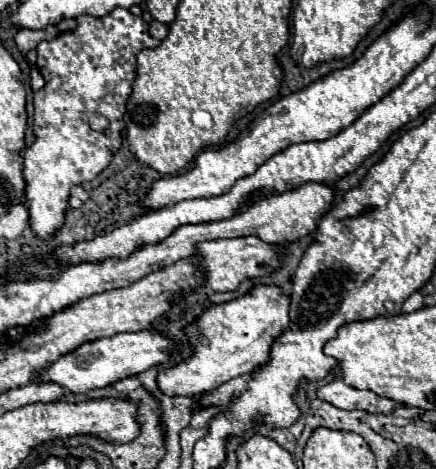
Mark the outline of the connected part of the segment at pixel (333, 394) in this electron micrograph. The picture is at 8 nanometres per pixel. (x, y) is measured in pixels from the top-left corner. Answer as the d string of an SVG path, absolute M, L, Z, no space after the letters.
M343 380L329 382L317 390L317 396L343 410L365 410L373 414L391 414L397 408L397 402L391 398L381 398L371 390L357 390L347 386Z

